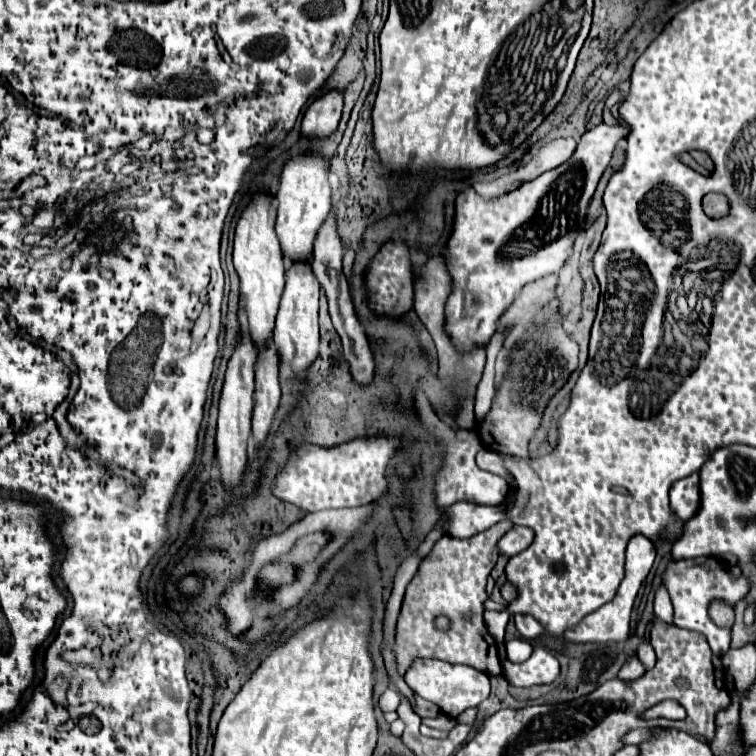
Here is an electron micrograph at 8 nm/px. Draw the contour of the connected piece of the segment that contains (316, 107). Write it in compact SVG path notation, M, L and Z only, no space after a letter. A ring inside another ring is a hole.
M338 90L328 92L314 100L302 118L302 136L328 138L336 132L342 114L342 94Z

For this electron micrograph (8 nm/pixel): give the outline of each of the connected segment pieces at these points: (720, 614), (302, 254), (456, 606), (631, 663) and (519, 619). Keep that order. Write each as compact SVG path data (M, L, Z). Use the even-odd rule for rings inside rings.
M712 602L712 606L710 606L710 618L718 626L732 626L734 624L734 610L730 606L726 606L724 602Z
M304 154L286 162L278 188L278 218L276 234L282 246L286 264L308 262L314 252L314 240L322 222L330 214L330 184L328 184L328 164L314 154Z
M502 520L492 528L472 536L472 538L454 538L442 536L432 552L428 554L416 576L406 588L402 602L402 612L396 624L396 660L398 672L404 674L416 658L438 658L450 664L468 664L476 670L486 672L488 676L502 674L502 664L498 660L496 640L490 636L484 624L486 610L486 578L496 566L498 550L496 542L512 528L510 520ZM446 616L450 620L448 628L438 628L436 618Z
M632 656L632 658L628 658L628 662L622 666L618 678L624 680L624 682L632 682L634 678L638 678L638 676L642 676L642 674L644 674L644 666L640 664L640 660L638 660L636 656Z
M516 614L516 616L514 616L514 622L516 622L518 632L520 632L522 638L526 638L526 640L532 640L532 638L536 638L538 634L542 634L542 626L540 626L532 616Z

